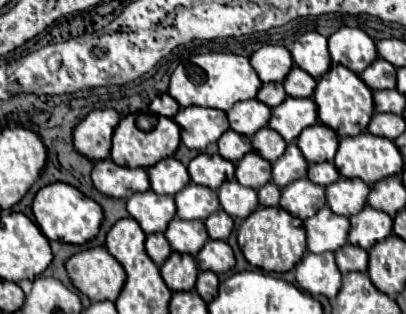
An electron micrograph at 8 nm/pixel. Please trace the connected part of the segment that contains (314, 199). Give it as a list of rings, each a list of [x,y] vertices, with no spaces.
[[[307,177],[297,179],[281,189],[281,207],[301,221],[313,217],[325,205],[325,187],[315,185]]]

